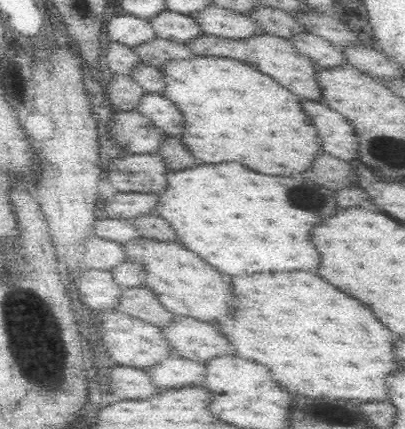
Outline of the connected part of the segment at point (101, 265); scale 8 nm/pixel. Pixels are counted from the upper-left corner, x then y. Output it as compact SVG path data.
M97 236L88 240L86 259L97 269L112 271L129 256L124 244Z

